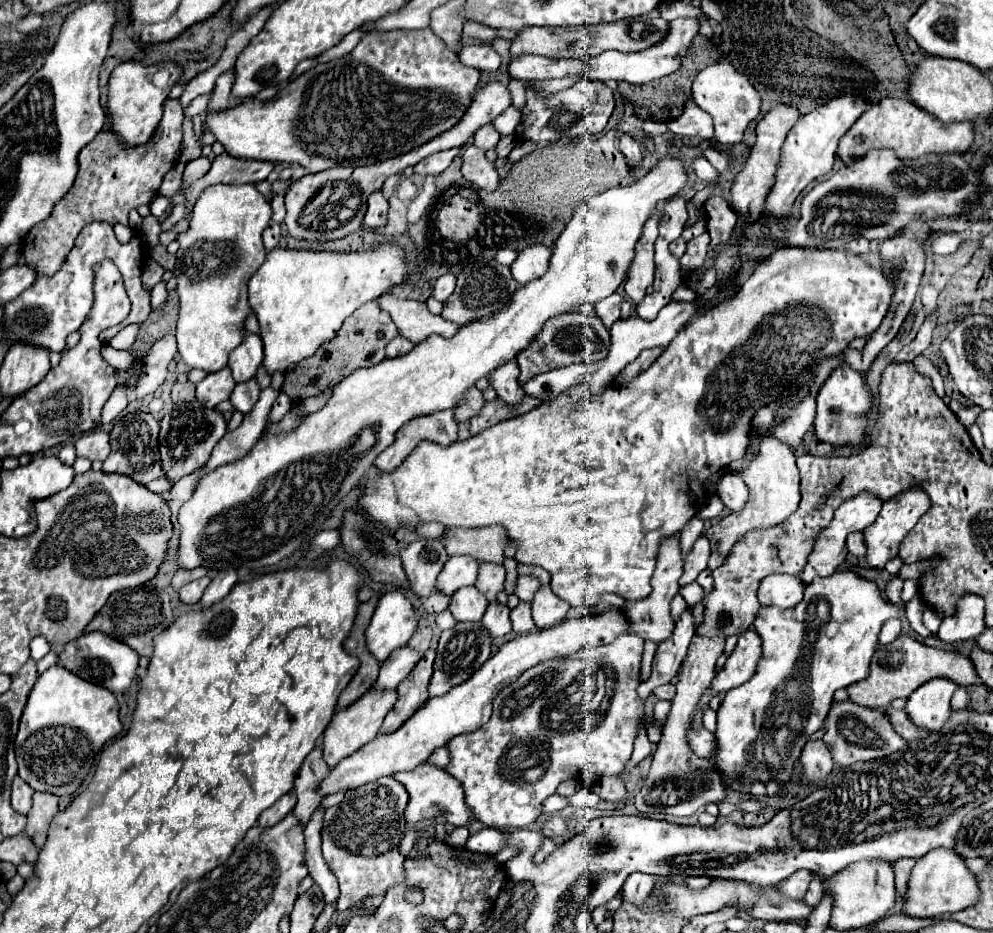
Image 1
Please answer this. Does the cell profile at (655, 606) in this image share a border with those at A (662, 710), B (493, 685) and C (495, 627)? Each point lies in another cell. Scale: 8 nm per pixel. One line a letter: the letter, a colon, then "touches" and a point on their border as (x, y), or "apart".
A: apart
B: touches (628, 618)
C: apart

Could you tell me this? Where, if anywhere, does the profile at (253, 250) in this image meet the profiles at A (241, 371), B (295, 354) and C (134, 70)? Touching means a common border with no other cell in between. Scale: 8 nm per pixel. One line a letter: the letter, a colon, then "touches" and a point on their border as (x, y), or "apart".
A: touches (234, 348)
B: touches (248, 282)
C: apart

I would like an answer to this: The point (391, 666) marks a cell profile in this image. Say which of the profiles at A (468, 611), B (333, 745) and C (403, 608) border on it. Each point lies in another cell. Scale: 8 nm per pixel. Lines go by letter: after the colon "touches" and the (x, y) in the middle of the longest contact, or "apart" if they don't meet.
A: apart
B: touches (383, 690)
C: touches (392, 652)

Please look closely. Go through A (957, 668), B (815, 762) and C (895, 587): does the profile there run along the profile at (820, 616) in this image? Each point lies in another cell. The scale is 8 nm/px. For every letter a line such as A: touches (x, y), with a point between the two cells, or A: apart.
A: touches (868, 672)
B: touches (800, 752)
C: touches (895, 603)

